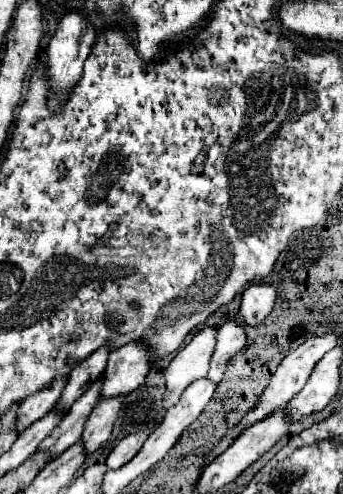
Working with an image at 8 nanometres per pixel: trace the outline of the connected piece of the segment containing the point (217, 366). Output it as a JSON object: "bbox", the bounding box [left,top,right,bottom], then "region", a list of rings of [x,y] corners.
{"bbox":[209,321,247,385],"region":[[[227,321],[217,329],[217,345],[211,357],[211,367],[209,367],[209,379],[213,379],[213,383],[217,385],[223,377],[223,371],[227,367],[227,363],[231,361],[231,357],[235,353],[239,353],[239,349],[247,343],[247,335],[245,335],[245,327],[235,323],[235,321]]]}

